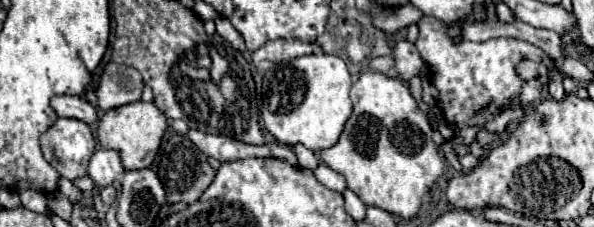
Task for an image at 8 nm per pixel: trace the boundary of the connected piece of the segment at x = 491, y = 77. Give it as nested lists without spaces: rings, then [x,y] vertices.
[[[422,17],[418,21],[420,35],[416,39],[416,49],[420,51],[422,59],[428,63],[428,79],[434,83],[440,91],[440,107],[444,111],[446,121],[454,131],[460,127],[472,125],[478,127],[478,137],[486,149],[498,141],[498,135],[482,131],[482,125],[494,119],[504,107],[512,101],[514,95],[520,93],[522,79],[516,75],[516,65],[524,59],[538,59],[542,61],[542,51],[526,41],[518,39],[508,39],[508,37],[498,37],[498,39],[488,39],[484,43],[472,43],[472,41],[462,41],[454,43],[448,37],[448,25],[436,17]]]

